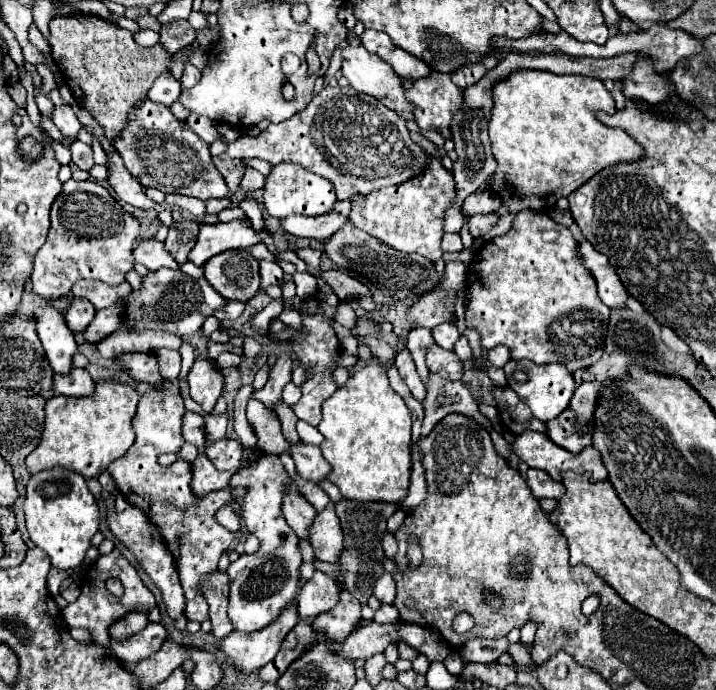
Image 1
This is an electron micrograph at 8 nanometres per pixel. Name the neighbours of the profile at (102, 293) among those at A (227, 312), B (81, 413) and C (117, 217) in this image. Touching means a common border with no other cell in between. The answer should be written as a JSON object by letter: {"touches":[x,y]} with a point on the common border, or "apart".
{"A":"apart","B":"apart","C":{"touches":[96,279]}}

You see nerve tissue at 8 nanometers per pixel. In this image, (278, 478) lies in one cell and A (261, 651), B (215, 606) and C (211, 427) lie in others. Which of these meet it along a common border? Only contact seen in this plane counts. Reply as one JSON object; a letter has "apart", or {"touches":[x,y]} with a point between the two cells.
{"A":{"touches":[265,625]},"B":{"touches":[227,602]},"C":"apart"}

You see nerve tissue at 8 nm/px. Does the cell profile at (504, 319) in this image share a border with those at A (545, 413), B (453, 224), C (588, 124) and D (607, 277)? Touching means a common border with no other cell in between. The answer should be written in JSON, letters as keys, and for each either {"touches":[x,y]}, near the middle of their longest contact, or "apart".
{"A":{"touches":[542,363]},"B":"apart","C":{"touches":[532,210]},"D":{"touches":[591,276]}}

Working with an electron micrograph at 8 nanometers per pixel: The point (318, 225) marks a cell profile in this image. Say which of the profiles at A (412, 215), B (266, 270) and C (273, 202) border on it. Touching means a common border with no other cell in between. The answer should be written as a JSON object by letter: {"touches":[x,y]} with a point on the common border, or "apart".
{"A":{"touches":[350,210]},"B":"apart","C":{"touches":[309,215]}}

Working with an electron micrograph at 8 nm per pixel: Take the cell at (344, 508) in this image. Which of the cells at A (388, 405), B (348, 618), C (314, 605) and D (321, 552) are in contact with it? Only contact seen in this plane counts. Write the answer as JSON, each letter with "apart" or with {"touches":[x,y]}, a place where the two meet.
{"A":{"touches":[371,501]},"B":{"touches":[349,592]},"C":{"touches":[337,584]},"D":{"touches":[341,530]}}

